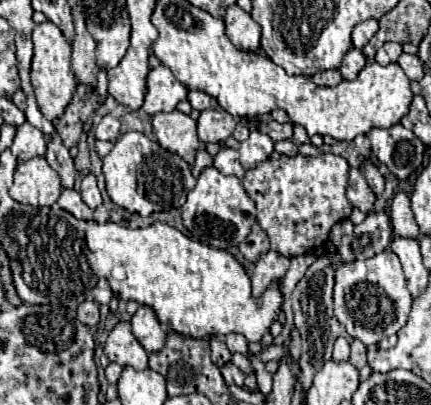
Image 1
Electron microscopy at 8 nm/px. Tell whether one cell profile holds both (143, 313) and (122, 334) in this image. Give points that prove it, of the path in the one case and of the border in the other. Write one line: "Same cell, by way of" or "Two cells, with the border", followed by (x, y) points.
Two cells, with the border (130, 321), (132, 334), (134, 334), (136, 340), (138, 340), (142, 348), (149, 355)

